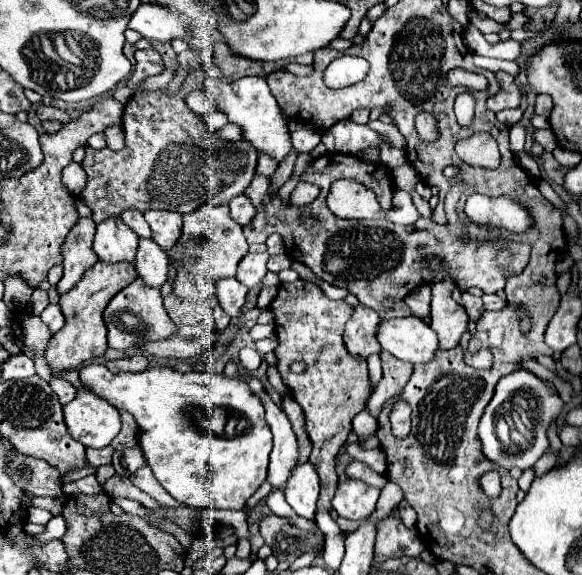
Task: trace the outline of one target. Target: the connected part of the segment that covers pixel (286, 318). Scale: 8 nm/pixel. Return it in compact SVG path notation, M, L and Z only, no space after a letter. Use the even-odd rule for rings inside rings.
M297 279L293 283L281 283L279 295L269 305L275 315L275 331L279 345L275 349L277 367L283 383L289 387L291 397L301 405L305 413L305 429L311 439L313 451L309 463L317 469L321 481L321 493L317 507L331 507L331 499L337 489L335 457L351 431L351 419L365 407L369 399L369 369L365 357L349 355L343 343L345 323L353 315L353 307L347 301L331 301L317 283ZM293 361L303 361L307 369L301 375L289 371Z

